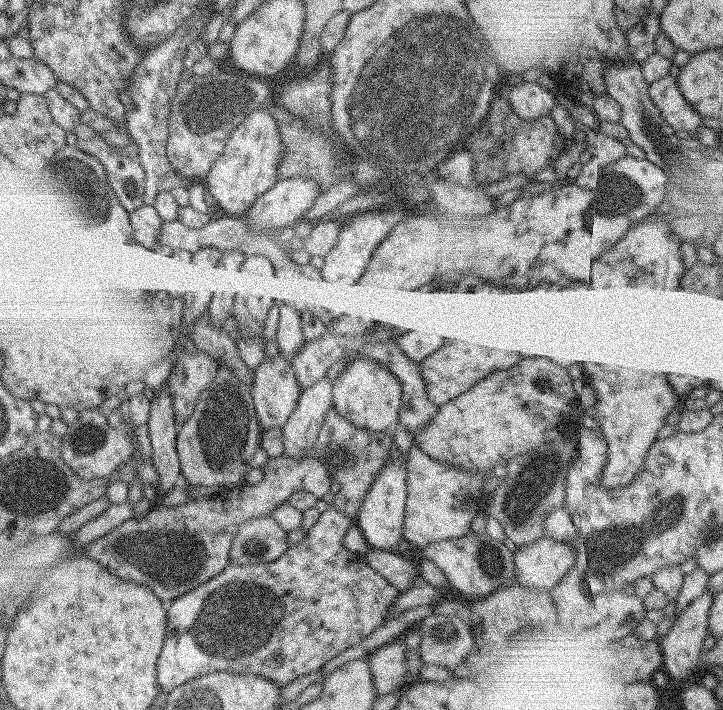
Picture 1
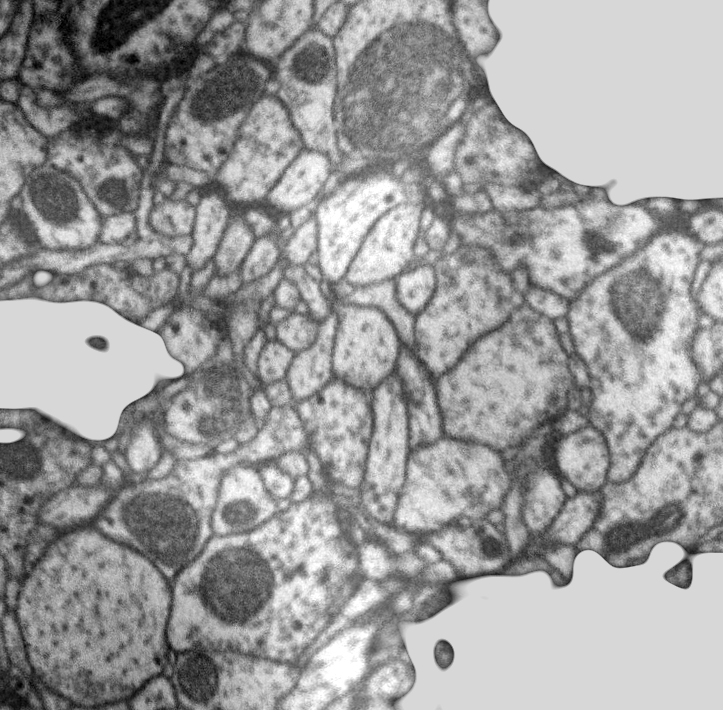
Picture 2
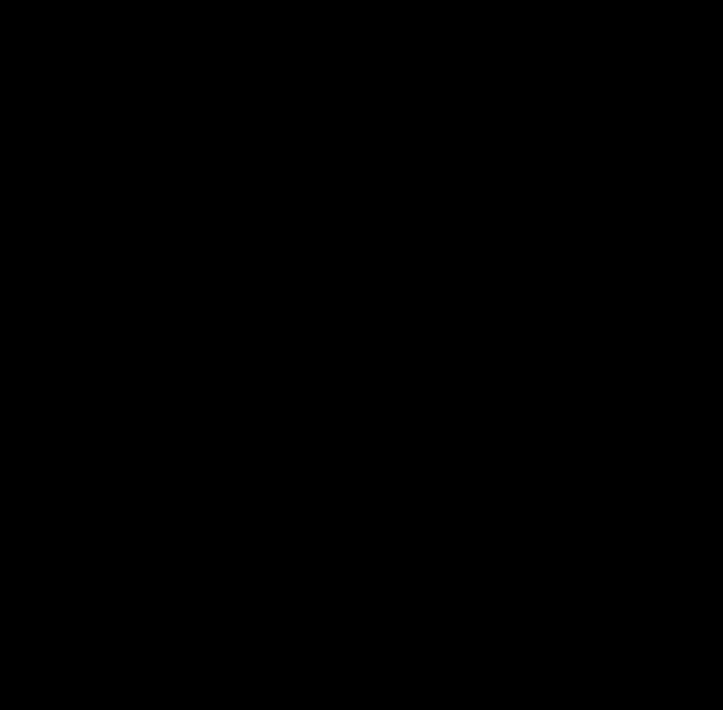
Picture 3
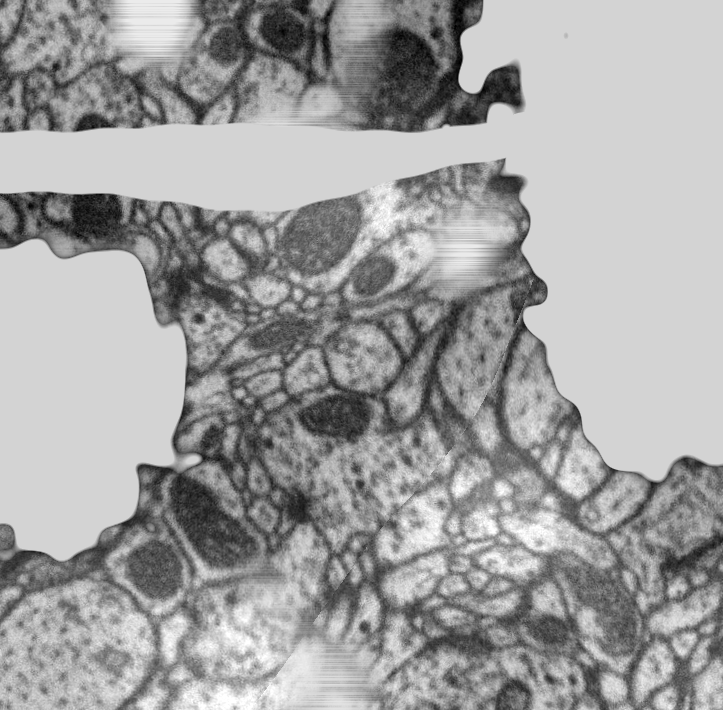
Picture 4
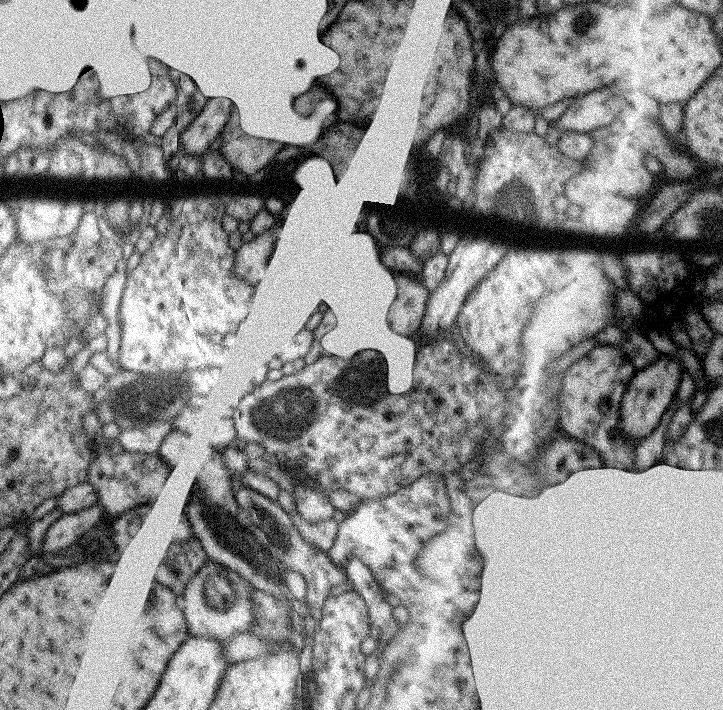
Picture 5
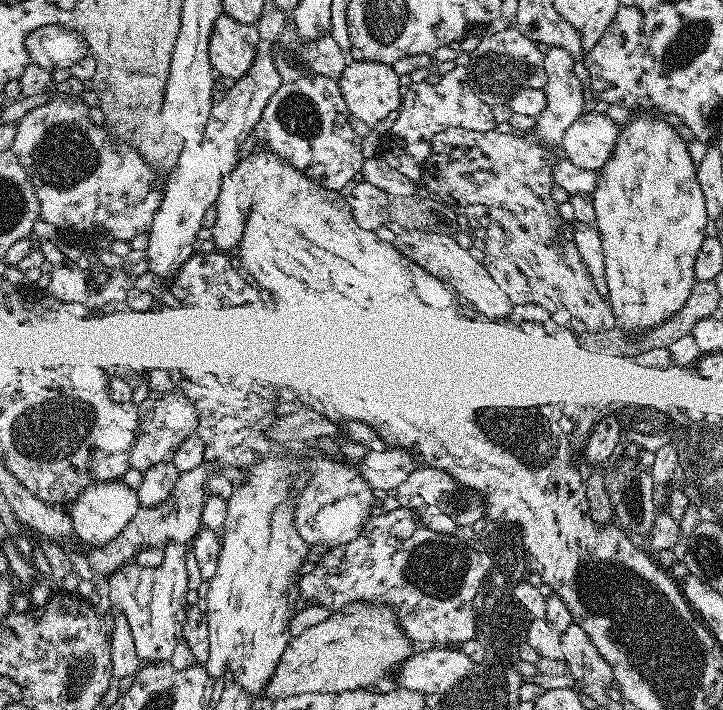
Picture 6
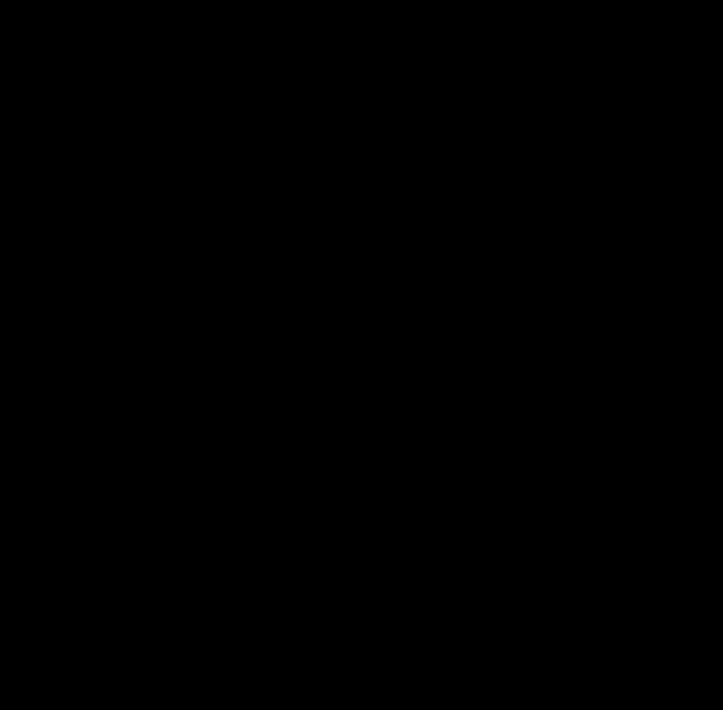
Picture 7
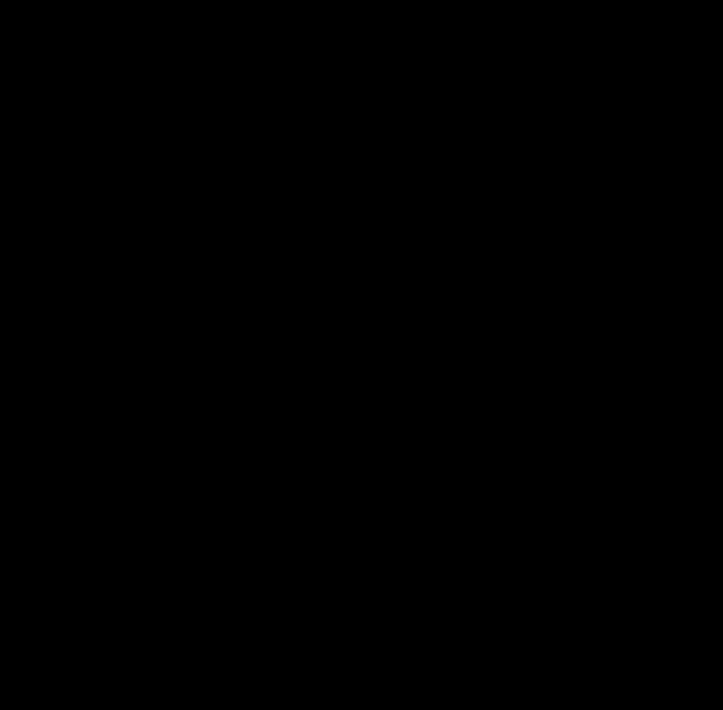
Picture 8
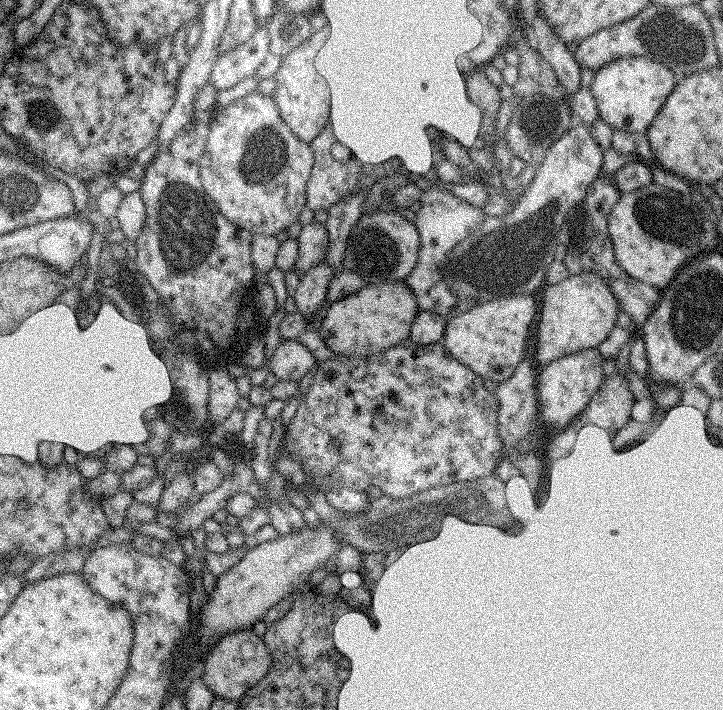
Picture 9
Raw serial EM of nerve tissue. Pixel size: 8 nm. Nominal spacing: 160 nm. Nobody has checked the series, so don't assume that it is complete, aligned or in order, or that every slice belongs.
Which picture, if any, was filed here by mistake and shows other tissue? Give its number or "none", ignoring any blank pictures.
6

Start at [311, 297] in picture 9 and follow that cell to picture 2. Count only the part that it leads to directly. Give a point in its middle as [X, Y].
[309, 372]

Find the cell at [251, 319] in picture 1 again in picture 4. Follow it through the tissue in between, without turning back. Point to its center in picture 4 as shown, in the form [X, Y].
[246, 237]

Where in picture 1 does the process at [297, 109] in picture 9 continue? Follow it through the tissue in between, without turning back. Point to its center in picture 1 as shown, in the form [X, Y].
[246, 171]

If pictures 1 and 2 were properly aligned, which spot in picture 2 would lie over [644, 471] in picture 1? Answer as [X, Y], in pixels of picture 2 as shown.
[648, 474]

